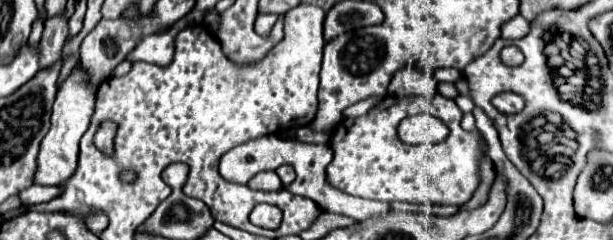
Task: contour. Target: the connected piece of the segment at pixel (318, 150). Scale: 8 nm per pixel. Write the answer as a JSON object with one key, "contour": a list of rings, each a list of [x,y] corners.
{"contour":[[[264,135],[256,137],[252,141],[246,141],[242,145],[236,145],[230,149],[226,155],[220,159],[220,175],[226,177],[232,183],[248,183],[256,173],[266,171],[266,169],[276,169],[282,163],[290,163],[296,169],[296,179],[294,183],[288,185],[288,189],[294,195],[302,195],[312,199],[320,209],[330,211],[330,213],[340,213],[346,217],[352,217],[356,221],[366,221],[374,215],[382,215],[390,211],[390,205],[380,203],[380,201],[370,201],[362,197],[348,195],[344,191],[338,191],[326,183],[326,165],[334,159],[334,149],[330,145],[308,145],[308,143],[294,143],[294,141],[282,141],[276,135]]]}

